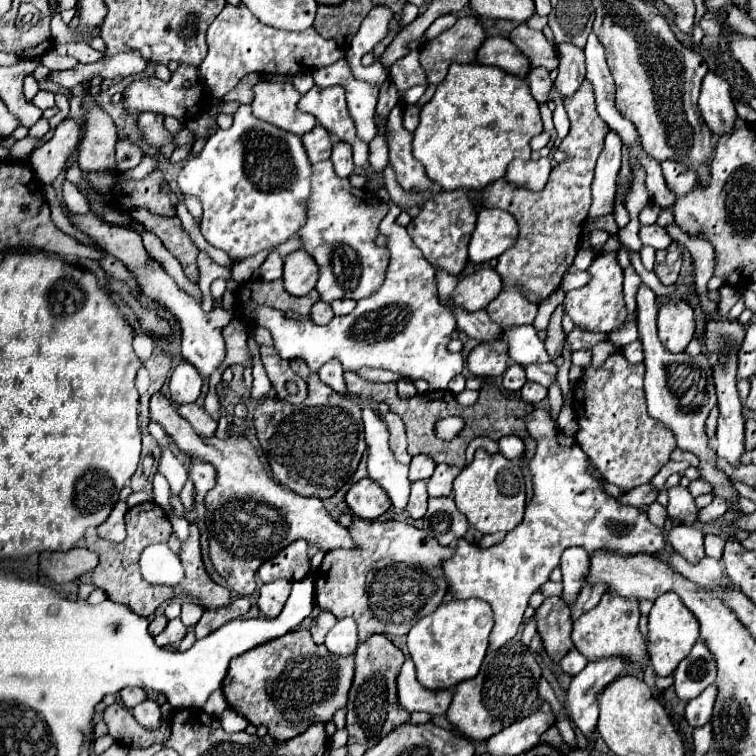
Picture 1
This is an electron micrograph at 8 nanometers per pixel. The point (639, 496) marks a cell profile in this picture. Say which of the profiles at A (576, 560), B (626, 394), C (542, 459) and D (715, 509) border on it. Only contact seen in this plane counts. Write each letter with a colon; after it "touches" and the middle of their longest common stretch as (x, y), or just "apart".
A: apart
B: touches (638, 486)
C: touches (626, 505)
D: apart

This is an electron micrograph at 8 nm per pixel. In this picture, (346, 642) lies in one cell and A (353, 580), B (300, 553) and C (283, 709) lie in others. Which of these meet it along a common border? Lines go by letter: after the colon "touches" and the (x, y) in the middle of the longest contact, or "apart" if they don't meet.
A: touches (356, 624)
B: apart
C: touches (335, 654)

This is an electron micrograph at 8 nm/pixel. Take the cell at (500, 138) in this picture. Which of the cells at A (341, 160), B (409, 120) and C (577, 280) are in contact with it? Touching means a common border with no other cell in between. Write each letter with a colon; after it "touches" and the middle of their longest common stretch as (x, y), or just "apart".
A: apart
B: touches (419, 119)
C: apart

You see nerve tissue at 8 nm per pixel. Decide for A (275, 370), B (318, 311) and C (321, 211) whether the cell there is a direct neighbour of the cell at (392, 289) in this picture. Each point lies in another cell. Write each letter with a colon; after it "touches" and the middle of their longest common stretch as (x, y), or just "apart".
A: touches (279, 354)
B: touches (320, 324)
C: touches (384, 277)

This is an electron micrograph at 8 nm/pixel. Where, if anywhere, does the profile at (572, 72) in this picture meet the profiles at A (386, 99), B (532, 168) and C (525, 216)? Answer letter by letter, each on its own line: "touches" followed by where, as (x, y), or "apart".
A: apart
B: apart
C: touches (575, 90)

